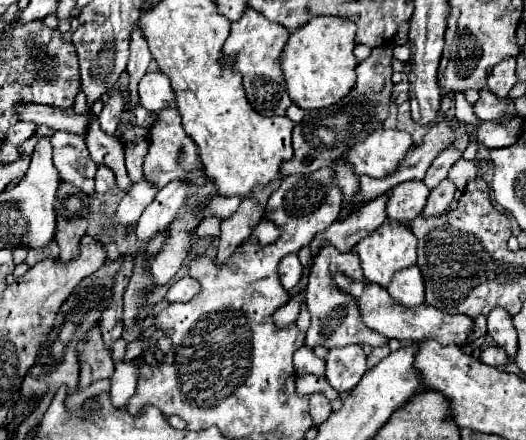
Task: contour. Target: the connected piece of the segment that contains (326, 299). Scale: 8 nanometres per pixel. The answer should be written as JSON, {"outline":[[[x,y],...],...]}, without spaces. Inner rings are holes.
{"outline":[[[324,245],[318,253],[318,257],[312,263],[312,271],[308,277],[308,287],[306,287],[306,307],[308,313],[312,315],[310,329],[306,333],[304,345],[308,349],[314,349],[318,345],[326,349],[336,349],[336,347],[346,347],[346,345],[370,345],[370,347],[386,347],[388,339],[374,329],[366,327],[362,321],[362,311],[356,303],[356,299],[344,291],[340,291],[334,285],[336,275],[344,275],[348,279],[364,279],[360,259],[356,253],[340,253],[332,245]]]}

